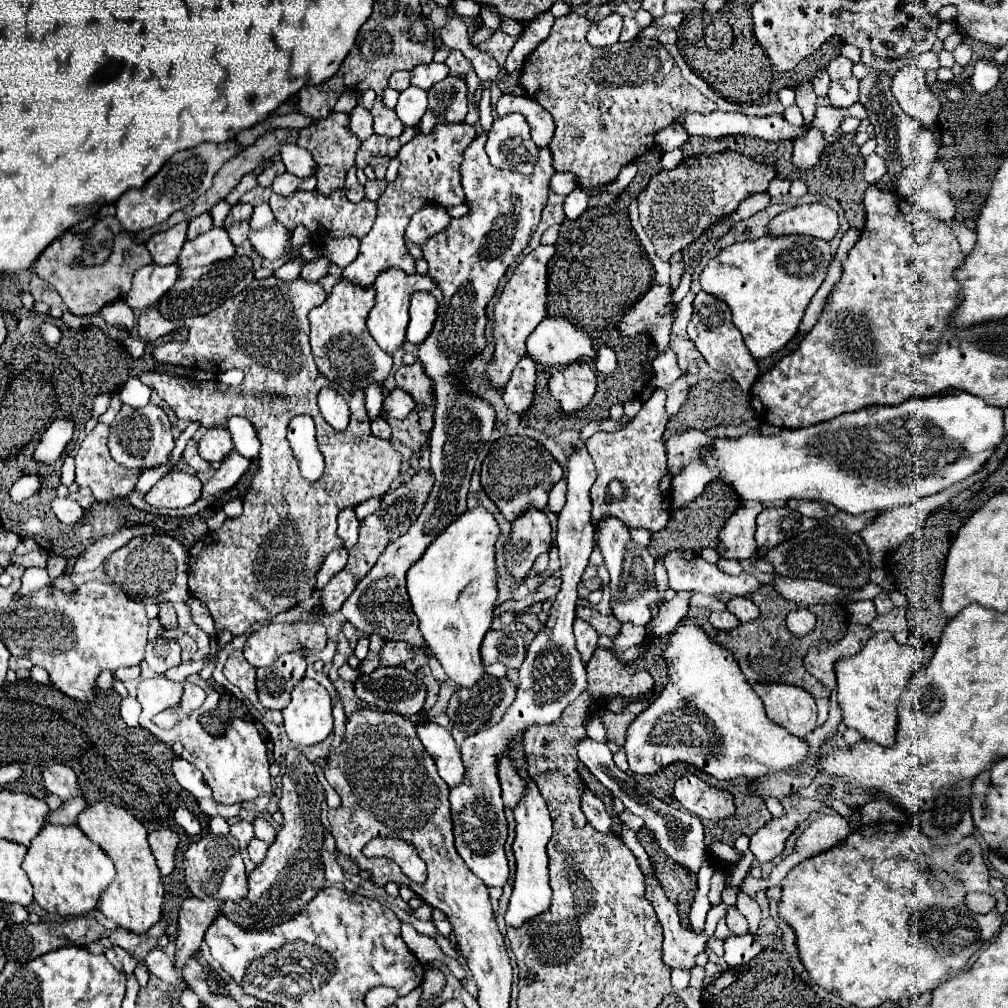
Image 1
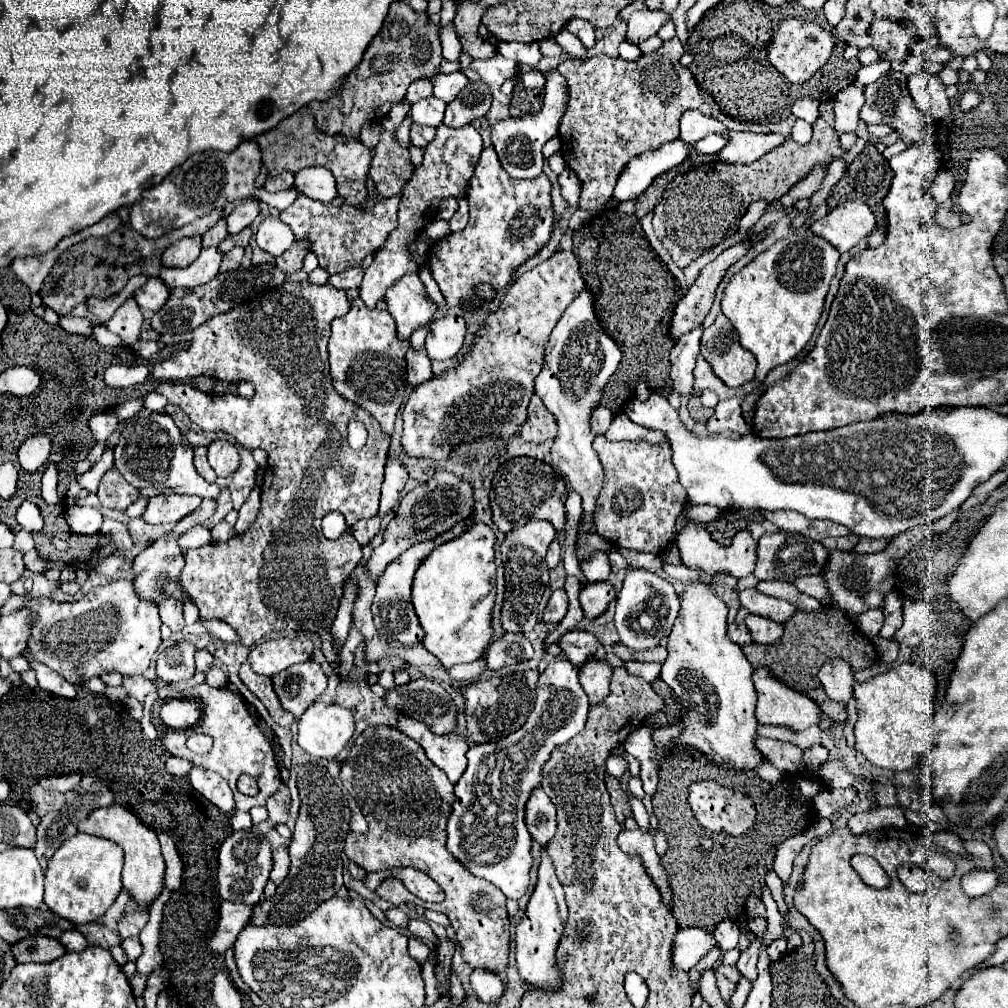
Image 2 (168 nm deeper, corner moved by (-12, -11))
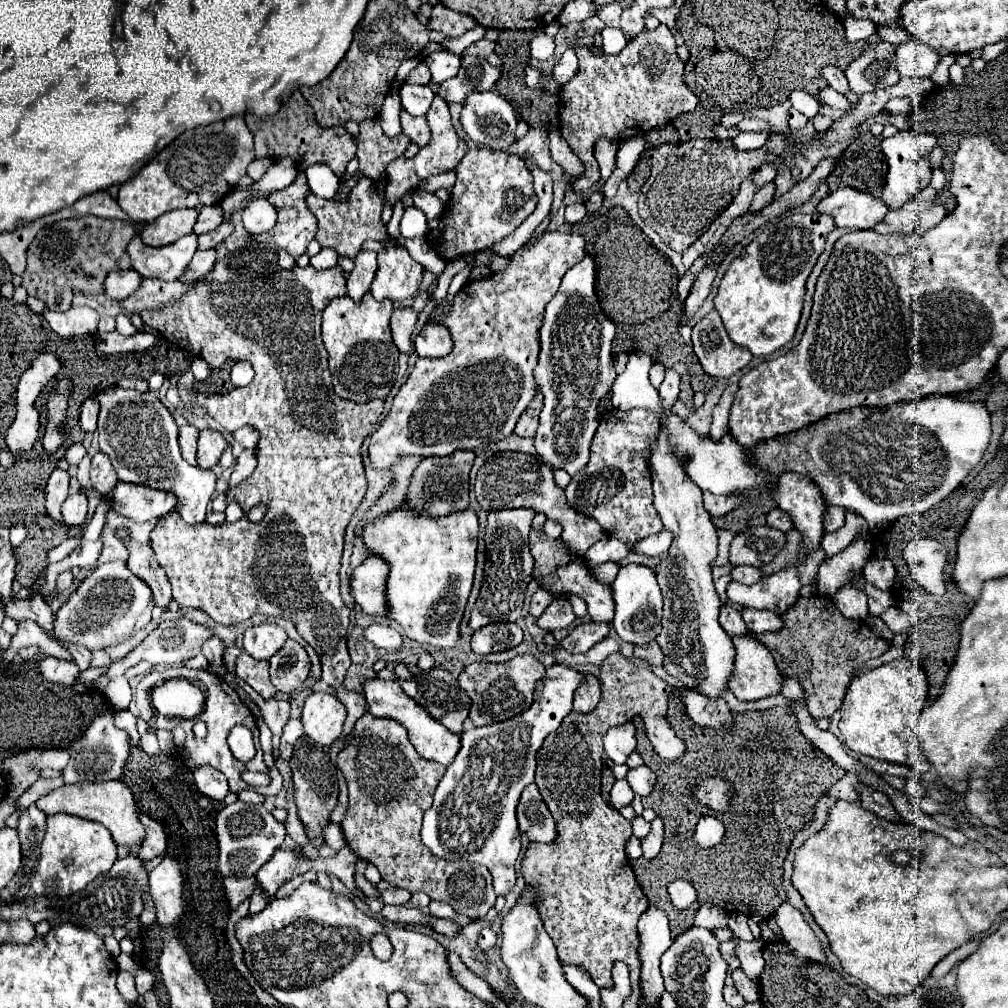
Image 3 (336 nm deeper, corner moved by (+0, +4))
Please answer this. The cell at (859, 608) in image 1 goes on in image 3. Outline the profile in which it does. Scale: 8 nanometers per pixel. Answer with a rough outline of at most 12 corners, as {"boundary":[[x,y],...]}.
{"boundary":[[858,585],[836,591],[834,603],[848,619],[866,619],[866,593]]}

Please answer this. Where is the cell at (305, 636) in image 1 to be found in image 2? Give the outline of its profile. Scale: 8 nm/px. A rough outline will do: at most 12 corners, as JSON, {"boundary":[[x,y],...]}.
{"boundary":[[280,638],[256,644],[248,662],[274,676],[310,660],[314,642]]}

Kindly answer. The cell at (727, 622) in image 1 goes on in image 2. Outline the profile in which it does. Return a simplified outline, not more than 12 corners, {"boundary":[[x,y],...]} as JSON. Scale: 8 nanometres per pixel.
{"boundary":[[728,624],[728,636],[740,646],[752,642],[744,624]]}

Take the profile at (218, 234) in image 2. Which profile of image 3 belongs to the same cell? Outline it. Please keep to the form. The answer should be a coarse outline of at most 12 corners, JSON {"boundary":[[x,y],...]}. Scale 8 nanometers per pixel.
{"boundary":[[220,205],[202,207],[194,233],[208,233],[224,221]]}

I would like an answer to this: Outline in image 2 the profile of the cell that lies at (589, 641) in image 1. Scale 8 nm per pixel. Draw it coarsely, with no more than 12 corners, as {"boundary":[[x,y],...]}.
{"boundary":[[590,658],[580,666],[580,684],[590,704],[610,692],[612,666]]}

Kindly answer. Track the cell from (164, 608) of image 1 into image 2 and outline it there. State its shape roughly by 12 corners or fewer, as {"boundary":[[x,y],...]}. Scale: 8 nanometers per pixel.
{"boundary":[[168,598],[160,608],[160,618],[172,632],[183,629],[183,602]]}

